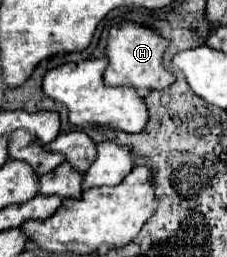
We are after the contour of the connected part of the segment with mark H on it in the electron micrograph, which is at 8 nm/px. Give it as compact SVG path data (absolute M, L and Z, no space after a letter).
M119 22L109 32L107 42L107 58L109 66L105 70L105 84L107 86L135 86L163 90L175 82L175 76L163 66L163 54L167 50L167 40L157 36L151 28L137 24L137 22Z

